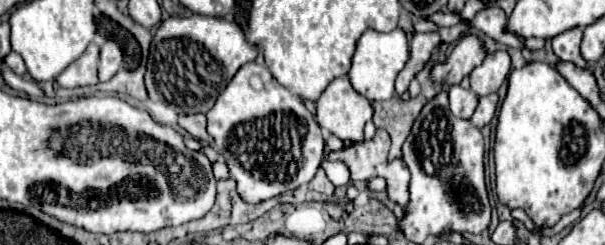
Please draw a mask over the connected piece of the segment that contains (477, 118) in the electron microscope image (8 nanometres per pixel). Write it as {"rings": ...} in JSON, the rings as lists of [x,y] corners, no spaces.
{"rings":[[[489,94],[489,96],[479,98],[479,106],[477,106],[475,114],[471,116],[471,122],[473,122],[477,128],[483,128],[483,126],[487,126],[487,124],[491,122],[491,118],[495,116],[497,100],[499,100],[497,94]]]}

